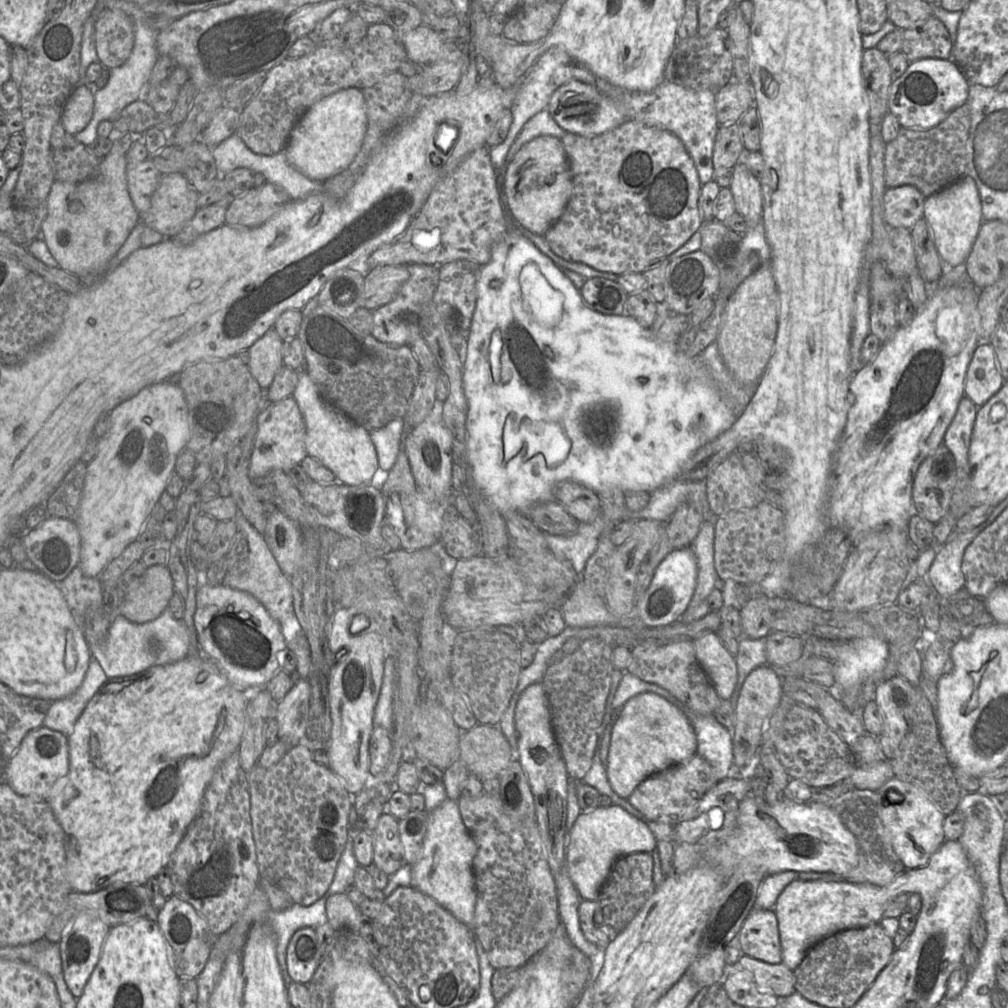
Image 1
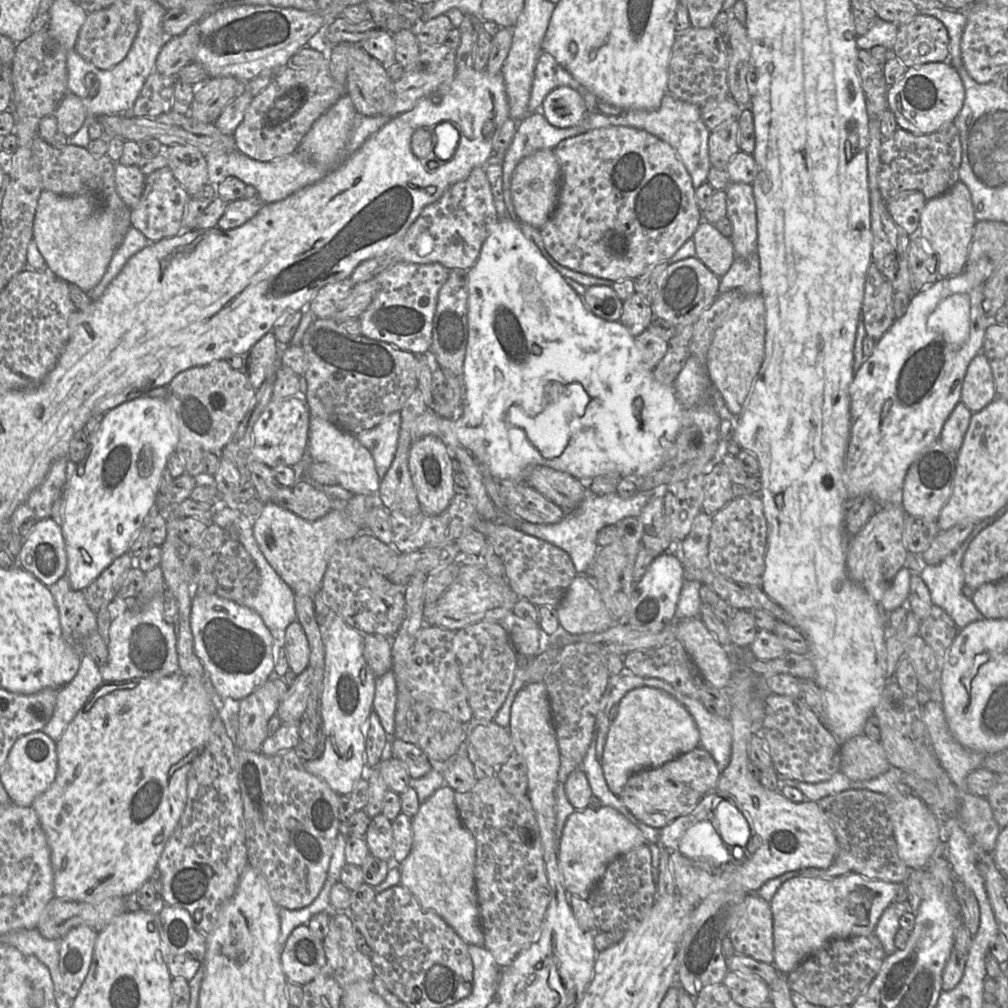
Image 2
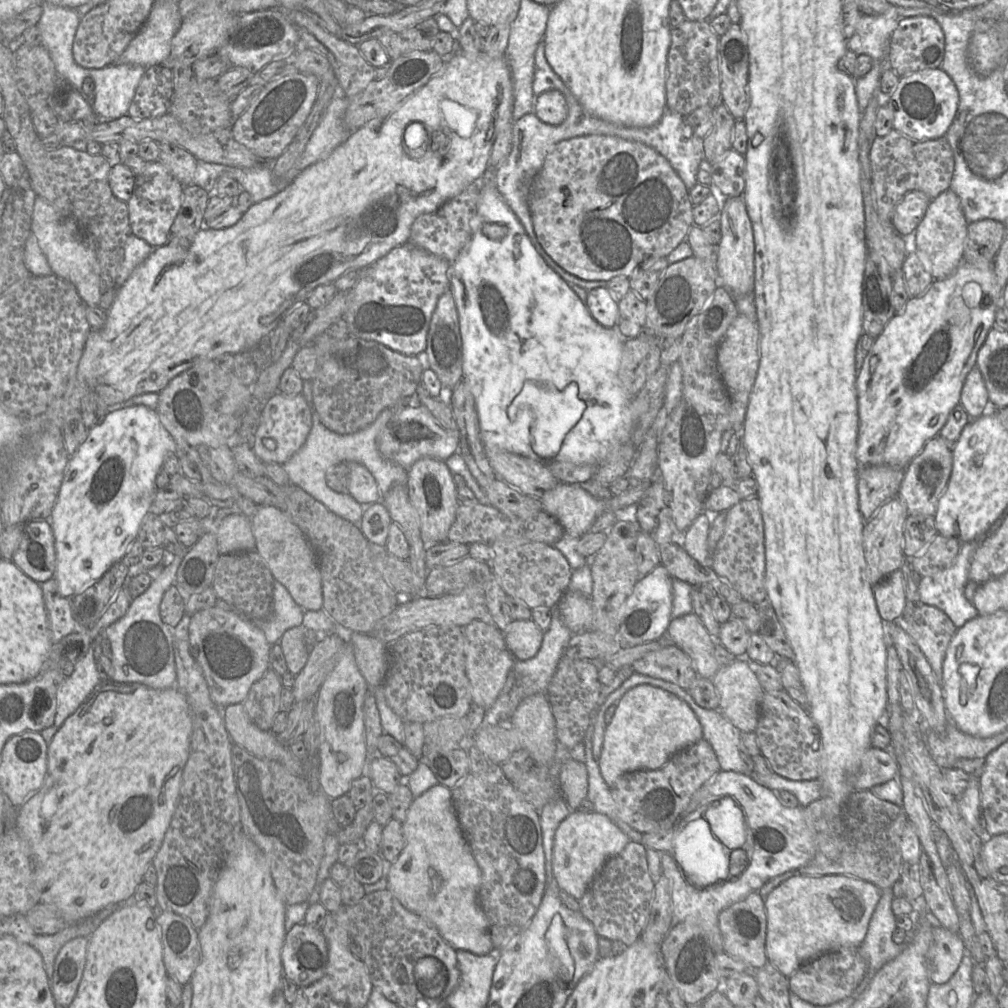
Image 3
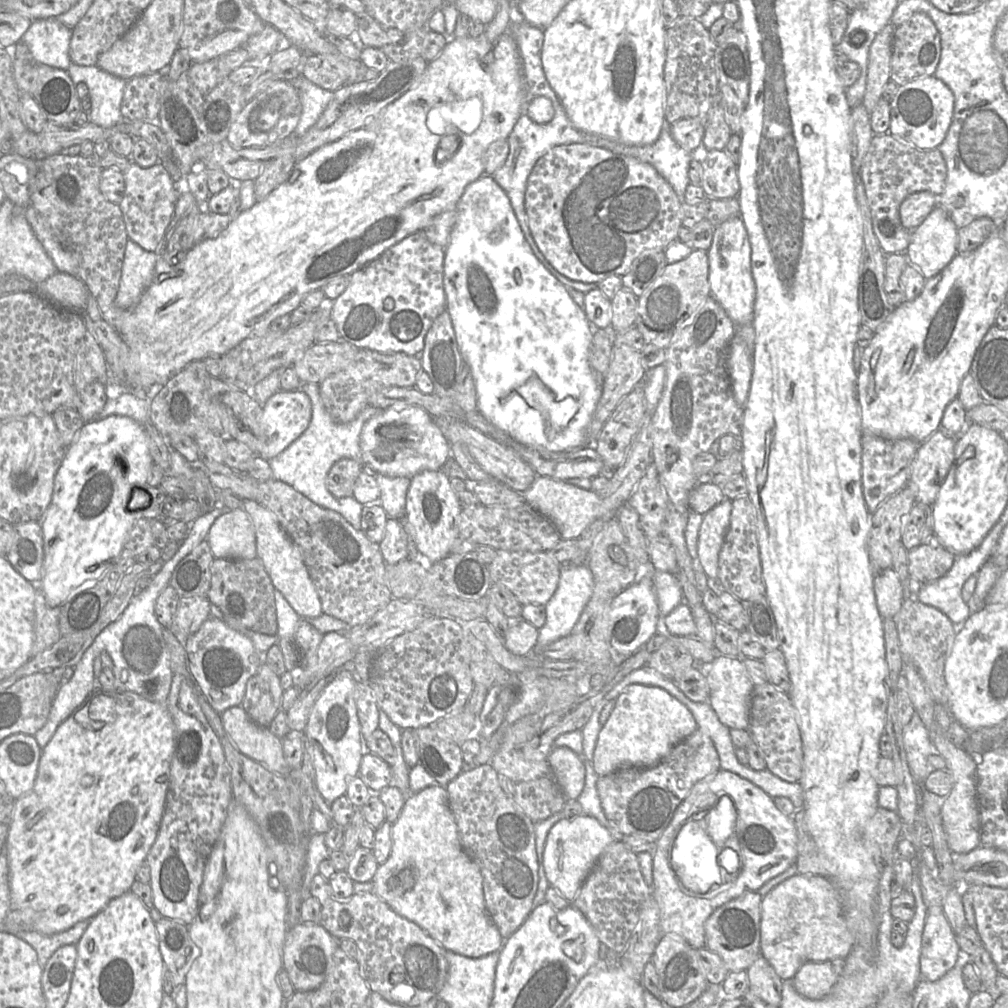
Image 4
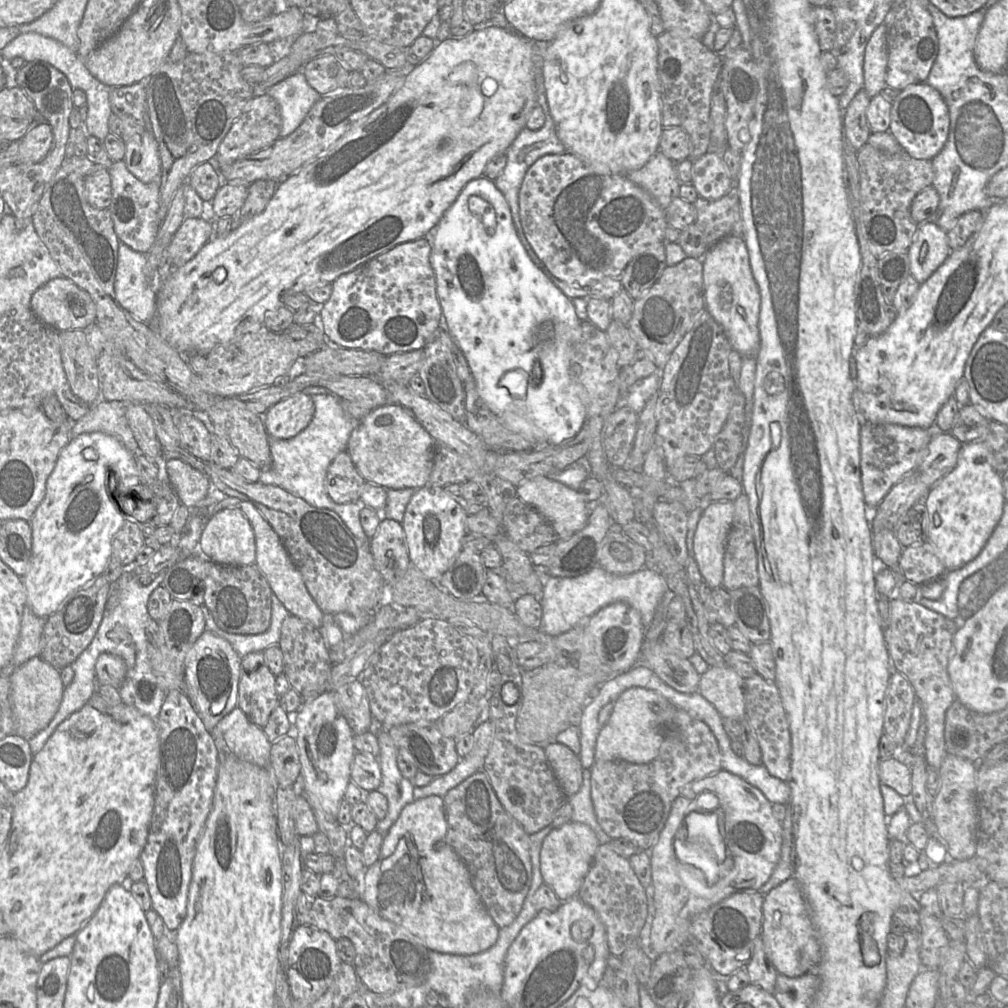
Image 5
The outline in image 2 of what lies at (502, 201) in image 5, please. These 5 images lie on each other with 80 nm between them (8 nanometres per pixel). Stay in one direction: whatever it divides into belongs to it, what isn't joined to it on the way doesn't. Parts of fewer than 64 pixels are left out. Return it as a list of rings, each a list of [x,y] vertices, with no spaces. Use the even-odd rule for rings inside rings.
[[[498,218],[498,220],[492,225],[492,229],[486,240],[484,241],[479,257],[476,263],[467,270],[467,286],[468,286],[468,338],[466,353],[463,361],[463,392],[464,406],[462,409],[462,415],[454,420],[454,433],[457,436],[459,442],[465,447],[470,454],[474,457],[477,463],[485,467],[489,473],[498,481],[515,481],[523,482],[524,470],[528,467],[547,466],[555,471],[568,474],[580,481],[588,482],[597,476],[617,473],[622,478],[635,478],[640,479],[651,473],[659,470],[670,459],[674,457],[674,443],[677,434],[681,427],[681,413],[682,404],[678,397],[677,390],[673,385],[667,385],[660,383],[654,376],[652,371],[648,371],[641,364],[643,359],[638,351],[634,336],[620,321],[604,321],[602,318],[592,314],[589,308],[585,305],[581,296],[579,296],[573,288],[567,283],[564,276],[562,276],[542,255],[539,248],[533,241],[528,239],[520,228],[520,223],[510,218]]]

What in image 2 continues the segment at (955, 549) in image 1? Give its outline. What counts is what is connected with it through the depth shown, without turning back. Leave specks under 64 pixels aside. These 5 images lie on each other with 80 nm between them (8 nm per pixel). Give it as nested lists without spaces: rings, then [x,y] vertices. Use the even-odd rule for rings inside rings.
[[[971,532],[953,554],[937,565],[924,566],[920,574],[928,587],[932,603],[943,609],[958,629],[983,618],[973,601],[962,593],[965,585],[963,557],[977,535]]]

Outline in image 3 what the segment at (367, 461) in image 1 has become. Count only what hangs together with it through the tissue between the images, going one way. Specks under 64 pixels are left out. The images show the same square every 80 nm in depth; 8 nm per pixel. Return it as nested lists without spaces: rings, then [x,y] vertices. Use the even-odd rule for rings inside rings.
[[[349,462],[347,492],[360,504],[363,511],[367,506],[380,501],[380,494],[375,478],[362,464]]]

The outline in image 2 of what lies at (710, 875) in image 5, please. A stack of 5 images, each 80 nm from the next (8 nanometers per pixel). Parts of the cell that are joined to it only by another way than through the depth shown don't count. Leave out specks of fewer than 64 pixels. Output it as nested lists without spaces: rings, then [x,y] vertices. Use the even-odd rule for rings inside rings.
[[[708,819],[697,822],[684,833],[680,840],[678,851],[688,859],[706,861],[715,866],[724,865],[730,862],[728,847],[722,841],[711,821]]]

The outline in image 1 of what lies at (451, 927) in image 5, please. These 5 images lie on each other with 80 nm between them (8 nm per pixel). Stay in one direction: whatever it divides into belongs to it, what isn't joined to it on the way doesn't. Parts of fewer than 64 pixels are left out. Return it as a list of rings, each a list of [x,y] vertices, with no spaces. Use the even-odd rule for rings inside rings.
[[[447,798],[430,813],[421,855],[411,868],[410,886],[434,899],[471,928],[477,902],[473,869],[477,849],[475,839],[463,823],[457,801]]]

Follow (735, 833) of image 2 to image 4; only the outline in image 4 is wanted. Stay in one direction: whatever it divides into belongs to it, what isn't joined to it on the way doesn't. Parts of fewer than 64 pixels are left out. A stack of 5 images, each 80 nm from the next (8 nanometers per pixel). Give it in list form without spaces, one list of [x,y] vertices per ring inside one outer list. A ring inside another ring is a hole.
[[[722,796],[713,806],[706,809],[701,818],[705,820],[705,830],[717,845],[724,845],[724,842],[734,834],[736,809],[729,796]],[[714,816],[720,818],[721,825],[718,831],[712,828]]]

